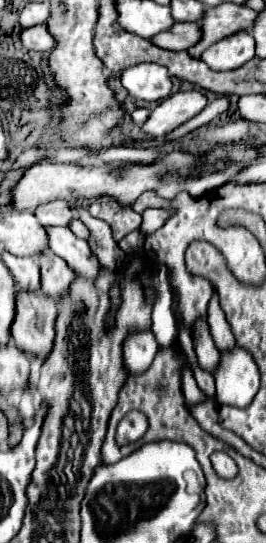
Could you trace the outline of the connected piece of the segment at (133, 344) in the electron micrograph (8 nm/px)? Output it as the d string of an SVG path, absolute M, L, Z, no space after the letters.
M130 331L122 345L124 363L128 367L126 371L130 371L130 375L140 375L140 371L146 371L150 367L156 351L158 343L152 331Z

